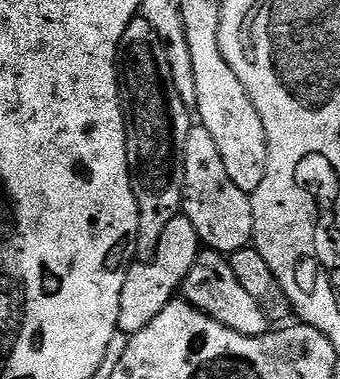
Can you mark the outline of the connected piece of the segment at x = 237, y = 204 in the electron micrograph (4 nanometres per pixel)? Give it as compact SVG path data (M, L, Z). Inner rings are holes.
M197 123L187 135L185 148L185 200L183 213L195 223L195 229L201 237L202 246L214 253L232 255L246 248L253 239L253 202L250 194L239 191L223 167L219 147L211 139L211 131Z

